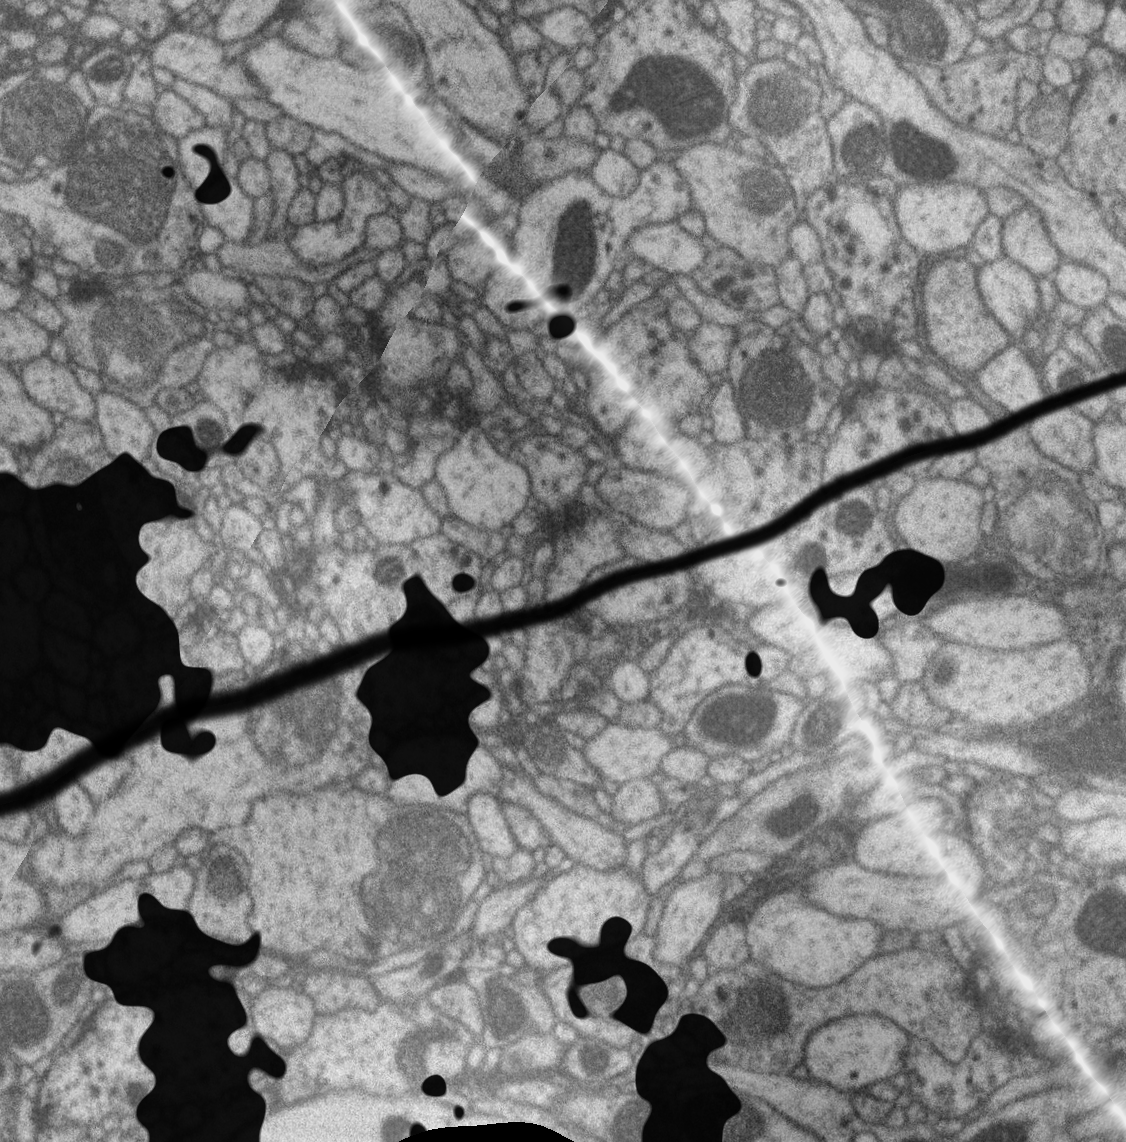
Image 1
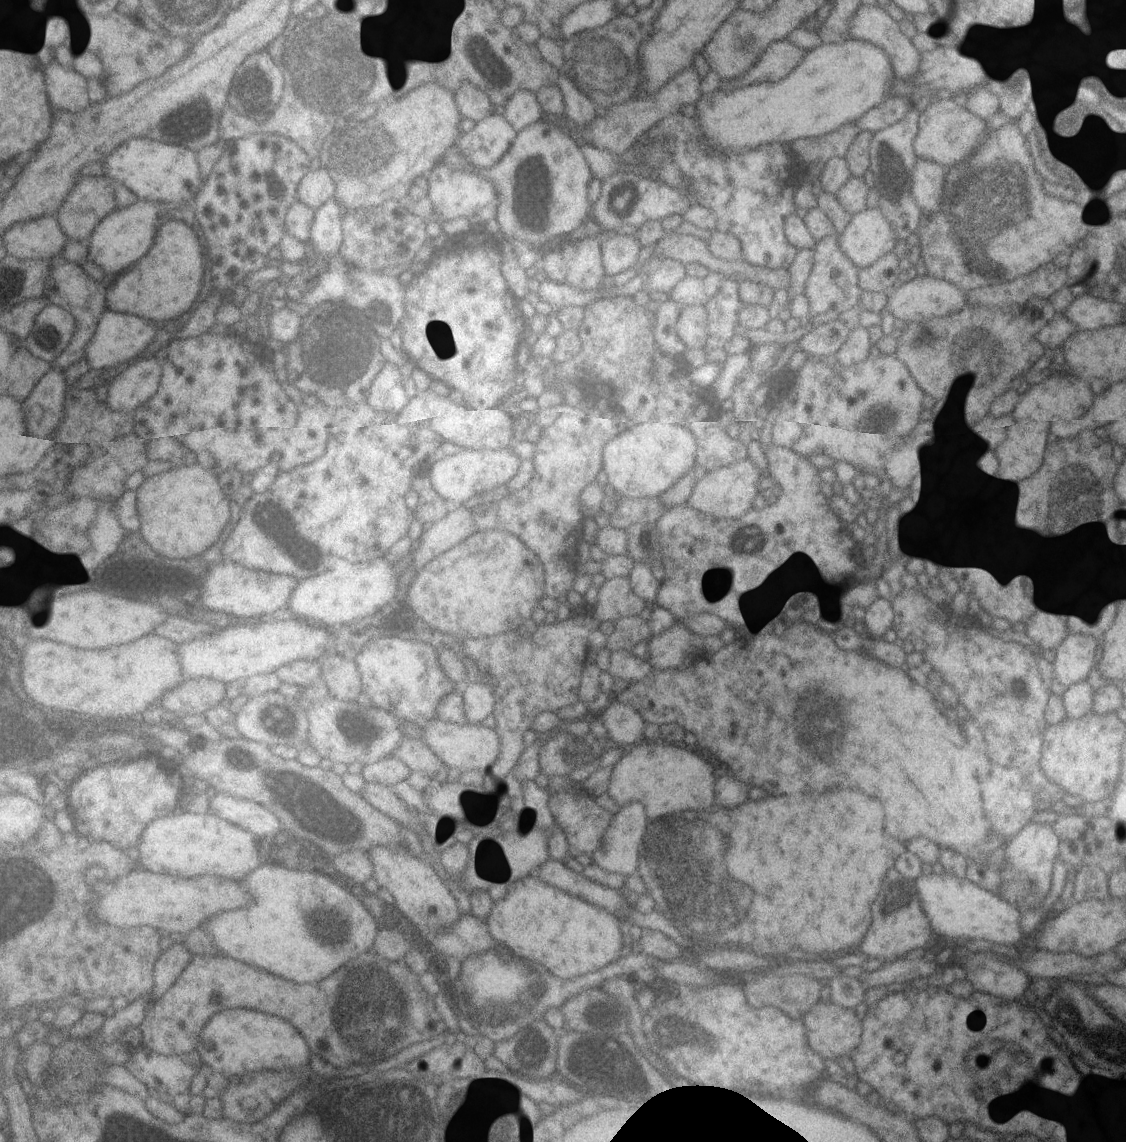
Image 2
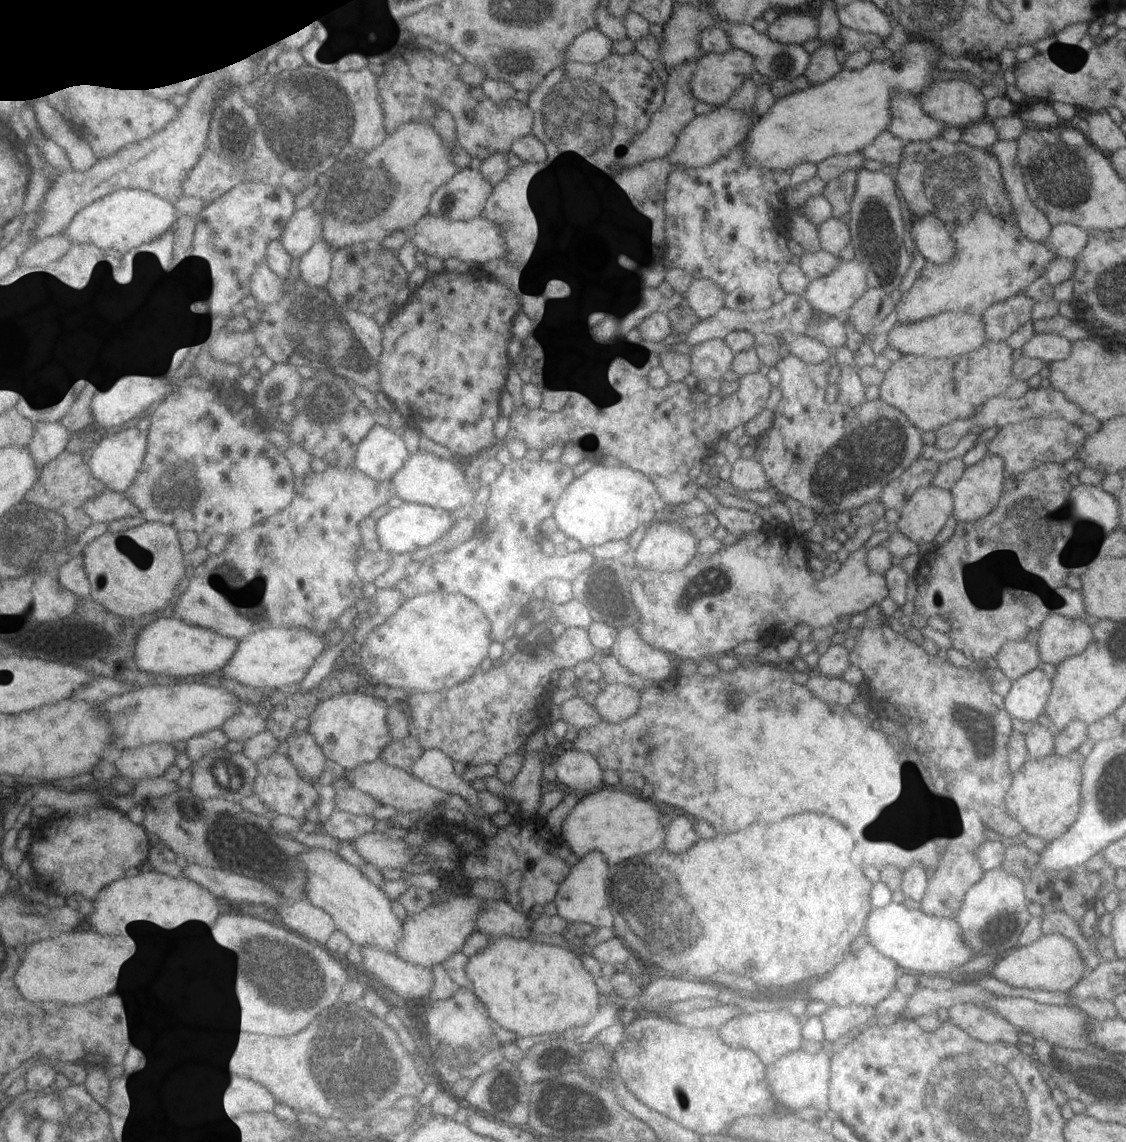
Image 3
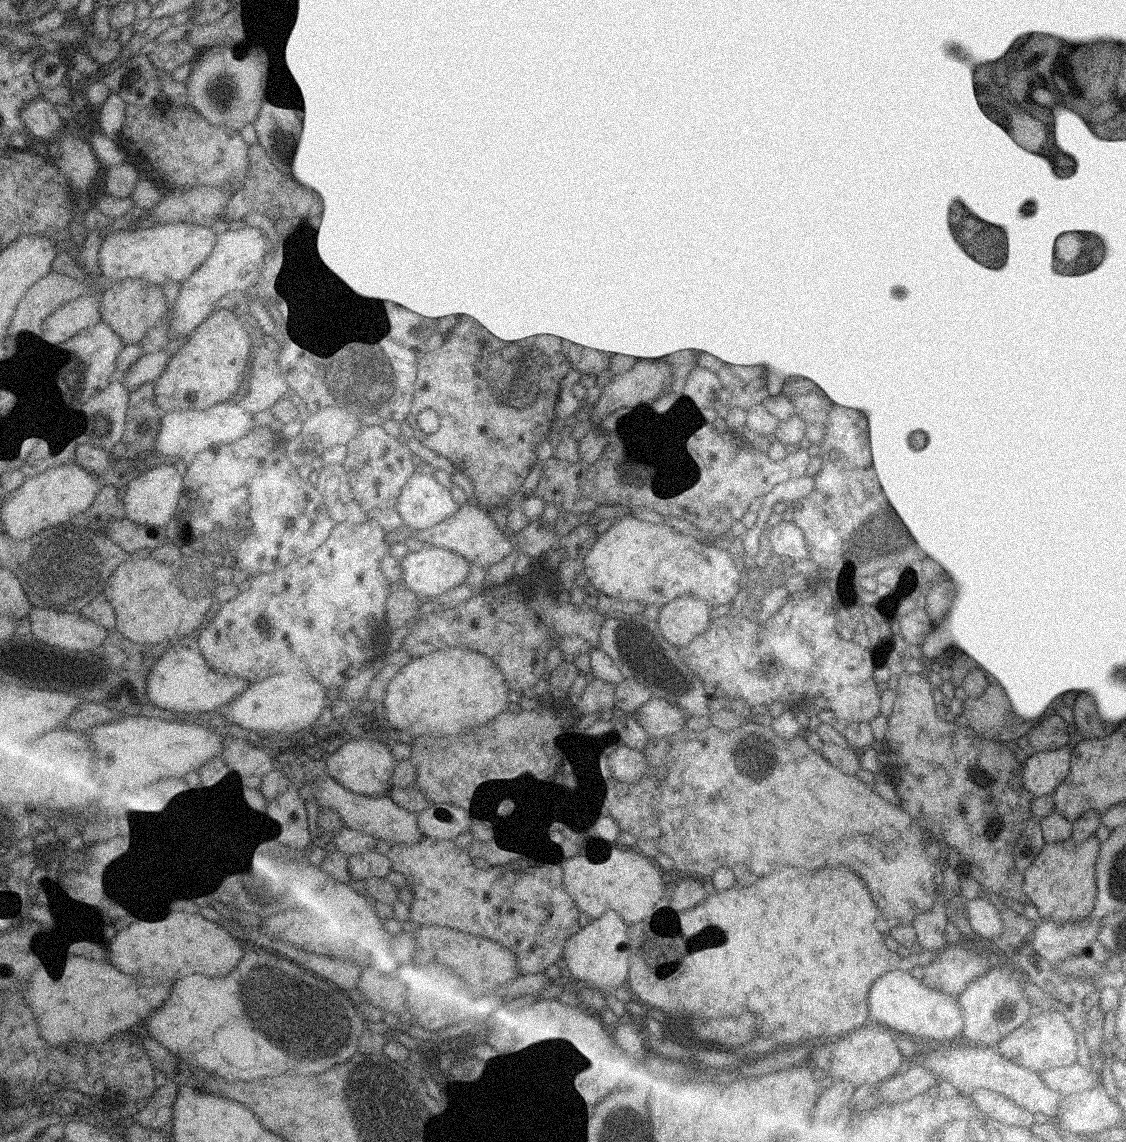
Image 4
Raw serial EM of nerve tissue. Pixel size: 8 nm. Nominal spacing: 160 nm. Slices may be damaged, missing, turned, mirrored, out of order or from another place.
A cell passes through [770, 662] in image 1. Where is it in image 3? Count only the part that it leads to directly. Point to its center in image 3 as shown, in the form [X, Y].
[309, 758]

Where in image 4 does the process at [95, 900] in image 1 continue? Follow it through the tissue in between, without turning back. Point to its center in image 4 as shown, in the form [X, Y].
[900, 1002]

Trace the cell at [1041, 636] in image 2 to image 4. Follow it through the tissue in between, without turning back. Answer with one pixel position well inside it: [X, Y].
[1051, 733]

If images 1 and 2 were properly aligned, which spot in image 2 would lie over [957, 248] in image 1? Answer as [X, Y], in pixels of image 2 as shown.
[154, 212]

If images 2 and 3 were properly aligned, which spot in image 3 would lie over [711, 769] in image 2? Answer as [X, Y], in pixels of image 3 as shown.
[678, 815]

